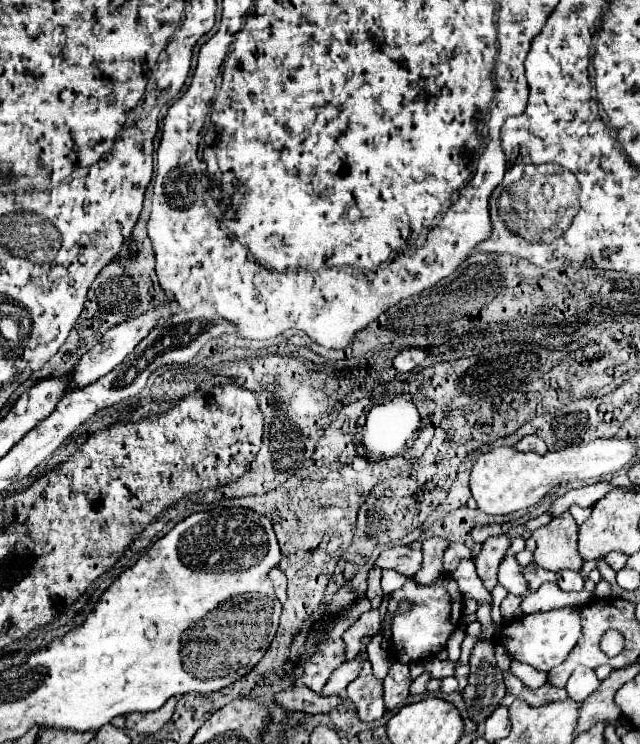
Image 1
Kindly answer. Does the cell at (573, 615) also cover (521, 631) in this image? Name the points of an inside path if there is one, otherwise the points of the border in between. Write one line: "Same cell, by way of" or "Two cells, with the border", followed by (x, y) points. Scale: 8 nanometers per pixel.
Same cell, by way of (550, 635)

